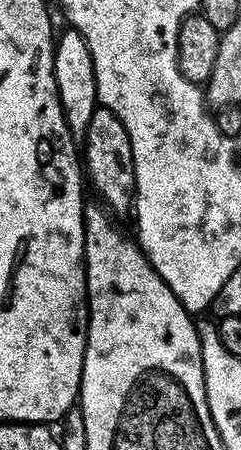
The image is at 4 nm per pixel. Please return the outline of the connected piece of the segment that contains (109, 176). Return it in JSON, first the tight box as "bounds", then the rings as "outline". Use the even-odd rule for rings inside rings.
{"bounds":[81,105,135,215],"outline":[[[96,105],[93,117],[89,119],[87,137],[81,146],[81,162],[90,189],[92,186],[100,194],[98,197],[105,203],[106,209],[116,215],[123,214],[126,210],[128,213],[132,209],[135,193],[133,144],[129,144],[129,132],[125,132],[125,124],[117,120],[108,106]]]}

